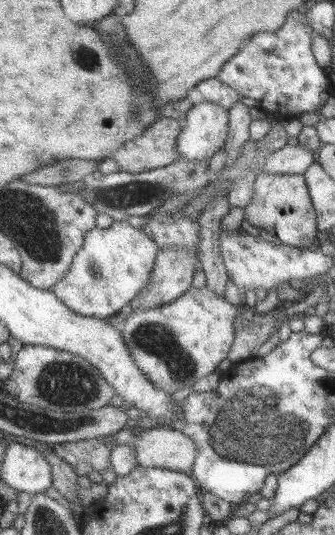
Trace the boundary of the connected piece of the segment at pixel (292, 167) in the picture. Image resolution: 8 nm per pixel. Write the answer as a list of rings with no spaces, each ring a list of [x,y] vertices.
[[[299,142],[295,145],[285,143],[281,148],[267,154],[259,172],[302,175],[315,160],[315,152],[307,149],[305,145]]]

